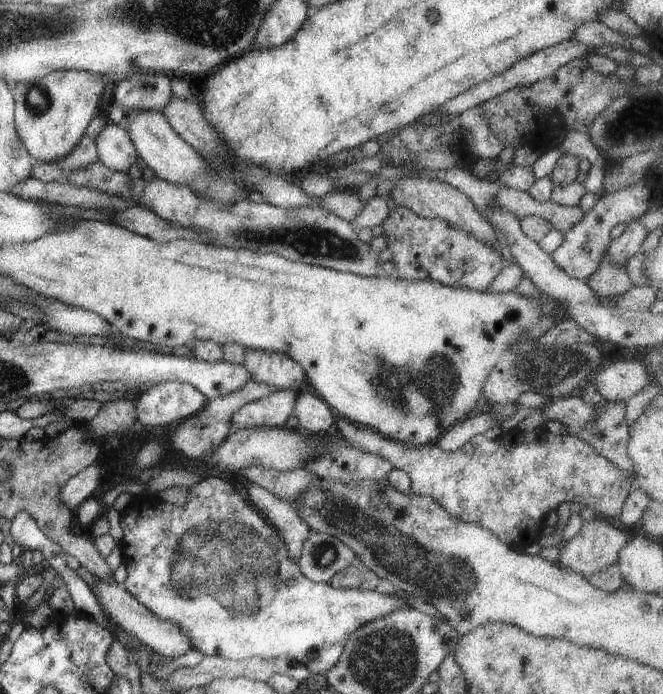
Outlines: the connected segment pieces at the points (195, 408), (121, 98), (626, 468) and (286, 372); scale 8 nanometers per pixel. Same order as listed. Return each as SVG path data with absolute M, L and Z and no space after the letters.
M178 381L147 386L140 390L136 418L148 428L173 428L200 412L206 397L191 384Z
M141 71L128 79L120 79L116 91L115 102L127 116L134 110L150 110L162 112L166 104L172 100L170 78L152 71Z
M607 401L602 406L595 406L594 420L584 426L582 430L572 430L568 426L564 426L562 422L558 420L547 422L544 429L548 429L554 434L571 434L577 436L580 440L588 443L588 446L592 446L594 450L602 457L607 458L616 464L616 468L620 469L624 474L630 474L633 476L634 466L632 466L632 460L628 458L627 448L628 440L630 438L629 426L626 424L626 401Z
M245 349L245 361L250 381L269 384L274 388L288 388L296 382L307 382L304 369L296 360L282 352Z

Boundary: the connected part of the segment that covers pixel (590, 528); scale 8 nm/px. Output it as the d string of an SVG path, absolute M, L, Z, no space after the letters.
M594 518L583 521L578 534L571 538L567 544L560 549L559 564L565 569L589 576L594 572L604 570L608 564L618 559L619 552L628 544L627 528L622 527L617 521L605 518Z

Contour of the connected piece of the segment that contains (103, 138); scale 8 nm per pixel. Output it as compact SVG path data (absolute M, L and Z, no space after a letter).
M110 120L94 140L94 144L99 160L112 170L127 172L139 158L124 124L116 124Z

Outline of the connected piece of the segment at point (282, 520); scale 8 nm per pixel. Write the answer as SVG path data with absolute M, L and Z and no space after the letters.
M246 482L244 490L248 494L250 502L277 529L282 540L284 540L284 544L286 544L290 558L294 562L299 562L304 540L308 538L308 534L311 532L310 527L300 520L300 516L294 510L293 505L282 500L282 498L278 498L278 496L274 496L262 486Z

